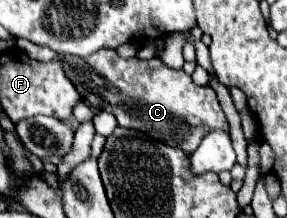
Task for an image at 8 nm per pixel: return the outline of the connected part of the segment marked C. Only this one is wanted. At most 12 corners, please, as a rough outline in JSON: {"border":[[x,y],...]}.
{"border":[[57,55],[83,101],[193,153],[227,131],[211,87],[161,59]]}

